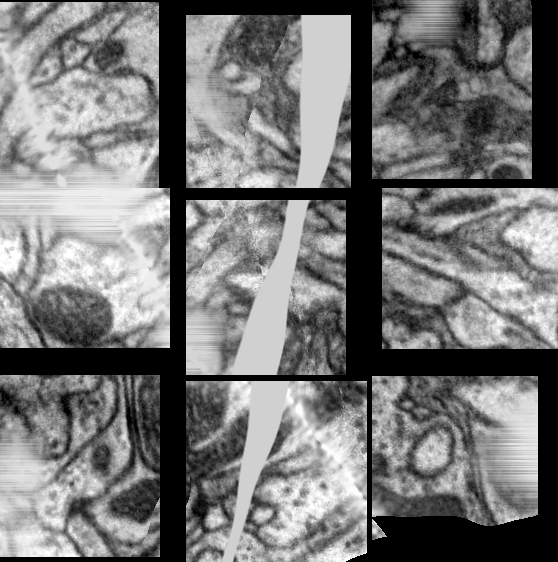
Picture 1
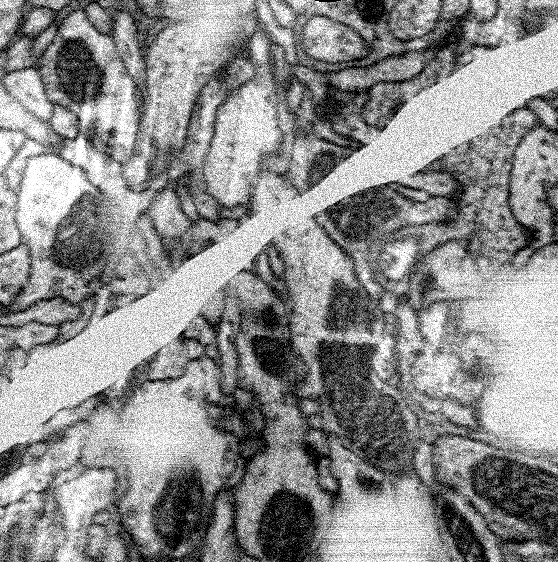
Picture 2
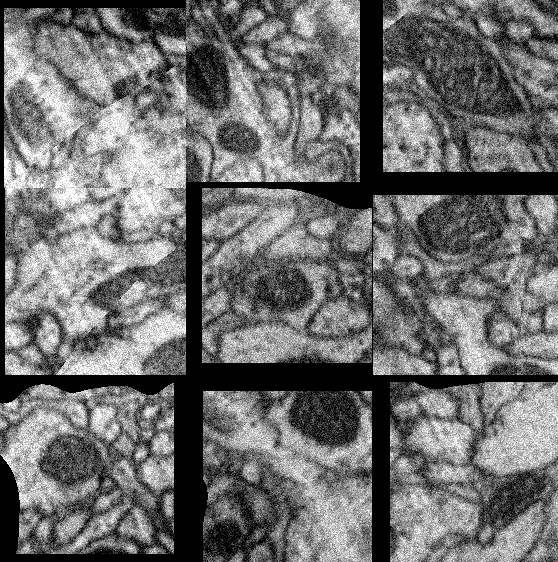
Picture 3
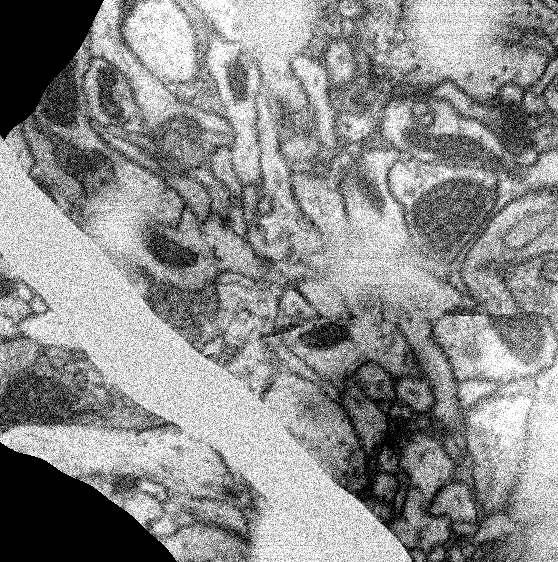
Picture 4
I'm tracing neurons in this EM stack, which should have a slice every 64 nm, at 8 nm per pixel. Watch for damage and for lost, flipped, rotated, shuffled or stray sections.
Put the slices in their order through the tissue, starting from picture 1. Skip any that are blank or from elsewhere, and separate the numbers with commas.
1, 4, 2, 3

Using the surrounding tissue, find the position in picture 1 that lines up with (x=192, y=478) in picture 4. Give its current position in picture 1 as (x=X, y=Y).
(x=144, y=31)

